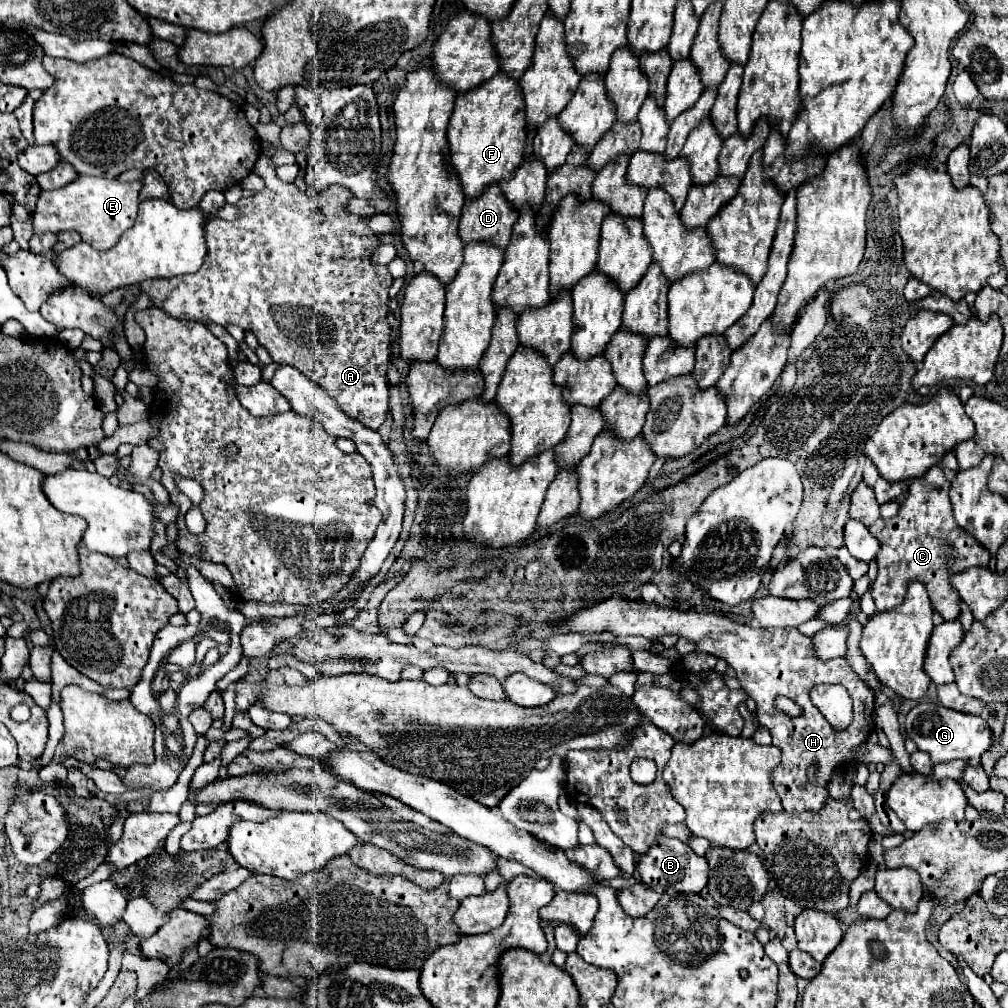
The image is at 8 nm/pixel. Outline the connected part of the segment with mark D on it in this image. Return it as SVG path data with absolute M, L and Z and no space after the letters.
M492 183L482 195L466 199L460 219L460 237L464 243L488 241L504 249L516 219L518 211L504 197L502 189Z

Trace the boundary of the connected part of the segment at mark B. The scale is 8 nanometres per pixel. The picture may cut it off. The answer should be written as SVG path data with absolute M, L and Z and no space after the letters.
M660 835L650 849L640 855L636 861L636 875L640 877L642 883L646 883L652 889L674 889L674 891L684 891L684 893L700 893L706 887L708 881L708 863L704 857L698 857L686 843L680 839L670 839Z

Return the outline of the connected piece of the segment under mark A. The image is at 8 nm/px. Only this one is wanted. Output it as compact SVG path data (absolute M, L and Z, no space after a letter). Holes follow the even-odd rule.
M260 155L260 159L256 161L254 173L258 173L260 177L264 177L266 187L250 197L244 197L238 201L240 211L244 211L236 221L224 221L224 219L210 219L208 227L206 227L206 243L208 243L208 253L204 257L204 263L200 267L200 271L192 273L192 275L180 275L180 277L172 277L172 279L144 279L140 283L142 293L146 293L150 297L150 301L154 303L154 307L162 309L164 313L176 317L176 319L190 319L190 321L198 321L204 325L236 325L244 331L250 331L256 335L258 343L262 347L268 349L268 353L272 355L272 359L276 363L288 363L292 367L296 367L298 371L302 371L308 379L316 381L320 387L324 387L324 391L328 391L328 395L332 395L340 407L344 407L344 411L348 411L348 415L356 415L356 419L360 419L360 423L368 423L368 427L378 429L386 415L388 415L388 397L390 397L390 383L386 379L386 371L388 371L388 363L390 363L390 325L386 323L386 315L388 315L388 289L392 287L392 275L388 271L386 265L378 265L372 263L372 253L376 251L376 247L380 245L378 235L370 229L368 219L370 217L362 217L362 215L354 215L348 211L348 201L354 199L354 193L348 191L346 187L340 185L332 185L324 192L318 193L316 201L312 201L304 191L300 191L294 183L284 183L278 179L276 175L276 167L272 165L272 159L268 155ZM314 207L322 207L322 211L326 213L326 223L322 223L320 227L316 227L312 223L312 209Z

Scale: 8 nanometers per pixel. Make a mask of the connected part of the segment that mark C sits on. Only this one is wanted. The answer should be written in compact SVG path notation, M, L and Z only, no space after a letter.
M932 467L932 471L924 473L924 479L914 479L910 483L908 497L900 505L896 517L876 519L868 527L880 541L880 551L876 555L878 577L872 589L878 611L898 607L906 595L908 581L916 579L926 585L932 607L938 609L944 619L956 619L960 615L960 601L956 589L950 585L950 575L974 565L986 567L990 553L956 523L948 499L948 487L950 481L944 477L942 467Z

